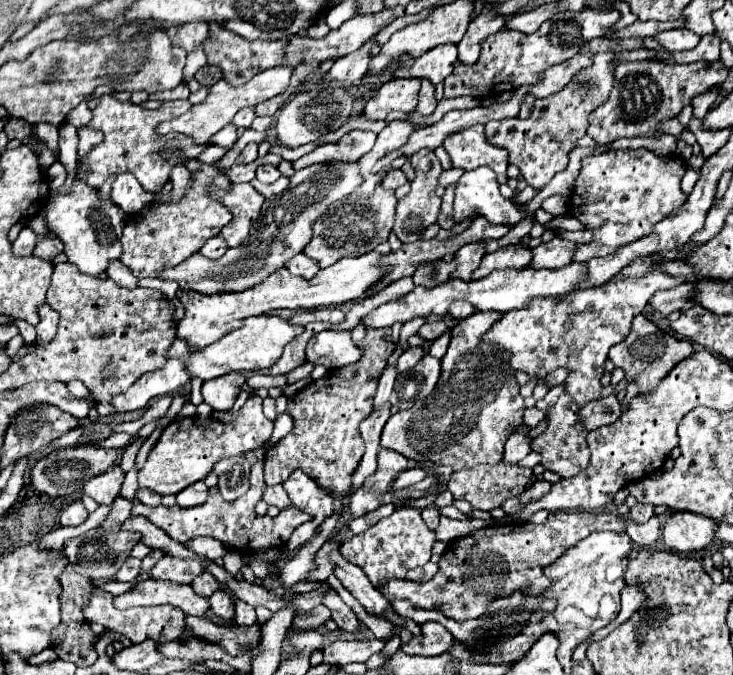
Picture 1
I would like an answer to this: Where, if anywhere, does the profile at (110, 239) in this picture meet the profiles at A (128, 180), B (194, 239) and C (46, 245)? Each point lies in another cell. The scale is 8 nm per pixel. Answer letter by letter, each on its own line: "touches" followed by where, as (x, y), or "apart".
A: touches (119, 206)
B: touches (121, 237)
C: touches (62, 243)

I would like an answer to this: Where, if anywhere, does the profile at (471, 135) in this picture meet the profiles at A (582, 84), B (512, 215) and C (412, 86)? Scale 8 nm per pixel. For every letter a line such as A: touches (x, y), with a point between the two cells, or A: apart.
A: touches (496, 145)
B: touches (490, 169)
C: apart

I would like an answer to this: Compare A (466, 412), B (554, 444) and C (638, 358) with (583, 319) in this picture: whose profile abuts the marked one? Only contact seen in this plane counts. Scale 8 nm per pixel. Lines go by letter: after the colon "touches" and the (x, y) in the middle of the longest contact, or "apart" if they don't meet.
A: touches (495, 345)
B: touches (573, 398)
C: touches (626, 336)

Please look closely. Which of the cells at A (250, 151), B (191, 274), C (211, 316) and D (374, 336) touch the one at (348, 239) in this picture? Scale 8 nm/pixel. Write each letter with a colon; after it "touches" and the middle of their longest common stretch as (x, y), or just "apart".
A: apart
B: touches (320, 218)
C: touches (347, 256)
D: apart

